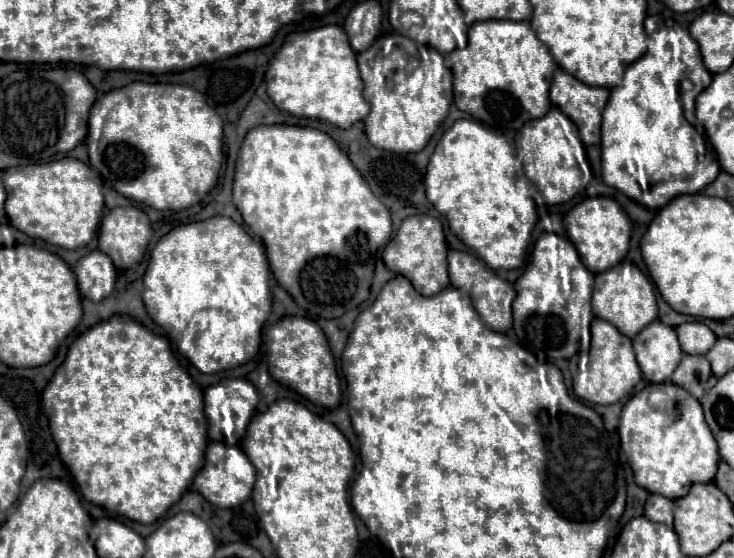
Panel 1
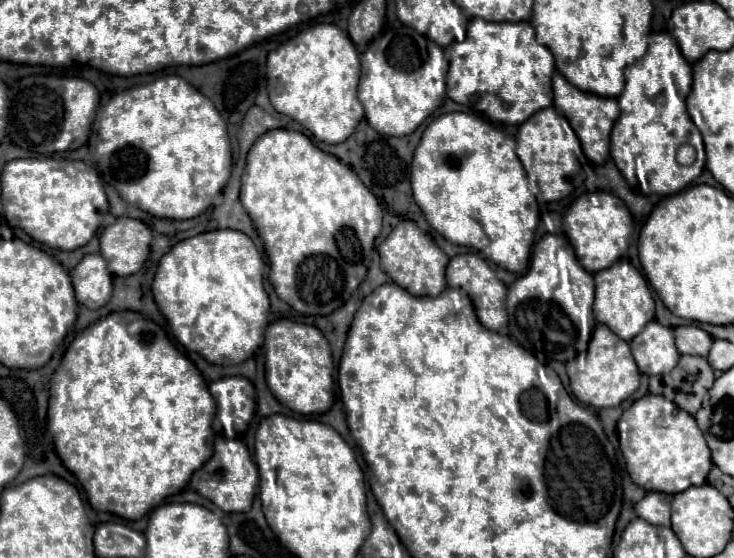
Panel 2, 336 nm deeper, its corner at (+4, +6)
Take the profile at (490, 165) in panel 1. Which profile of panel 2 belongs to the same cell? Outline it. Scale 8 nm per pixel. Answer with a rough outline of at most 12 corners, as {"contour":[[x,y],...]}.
{"contour":[[474,112],[423,132],[411,188],[449,242],[529,266],[515,140]]}

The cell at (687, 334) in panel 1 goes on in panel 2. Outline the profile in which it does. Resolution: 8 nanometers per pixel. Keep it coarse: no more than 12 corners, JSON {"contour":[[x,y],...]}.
{"contour":[[699,326],[673,328],[679,354],[707,356],[713,338]]}

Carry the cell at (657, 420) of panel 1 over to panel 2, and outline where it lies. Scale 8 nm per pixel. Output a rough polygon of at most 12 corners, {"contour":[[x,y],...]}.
{"contour":[[645,394],[617,424],[629,476],[677,494],[713,462],[695,418]]}

